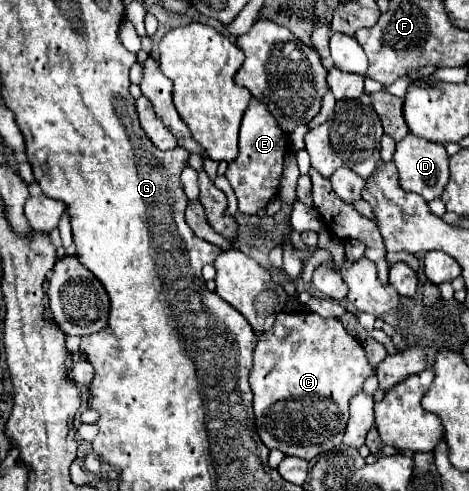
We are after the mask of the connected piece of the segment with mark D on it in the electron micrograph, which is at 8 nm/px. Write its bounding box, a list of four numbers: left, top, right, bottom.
[394,133,448,201]

